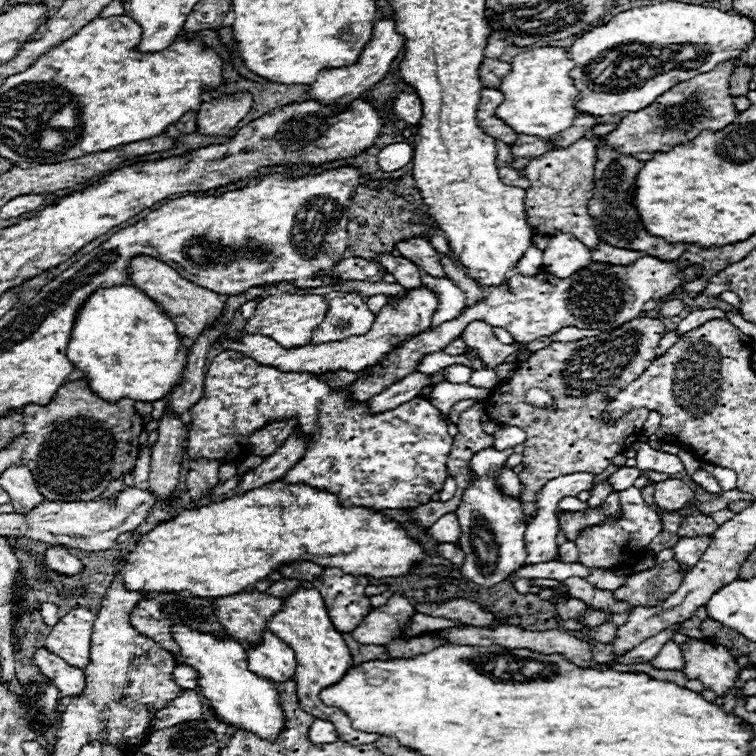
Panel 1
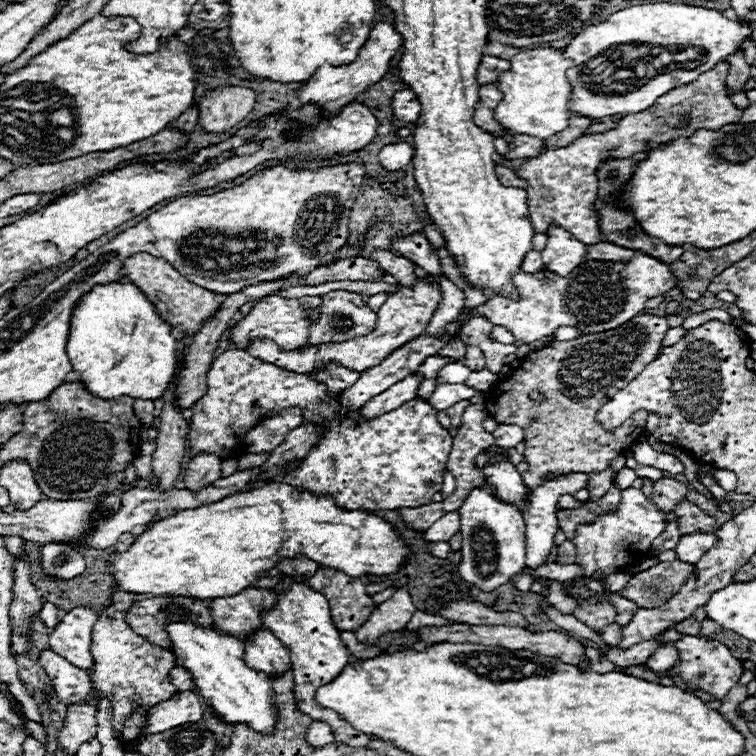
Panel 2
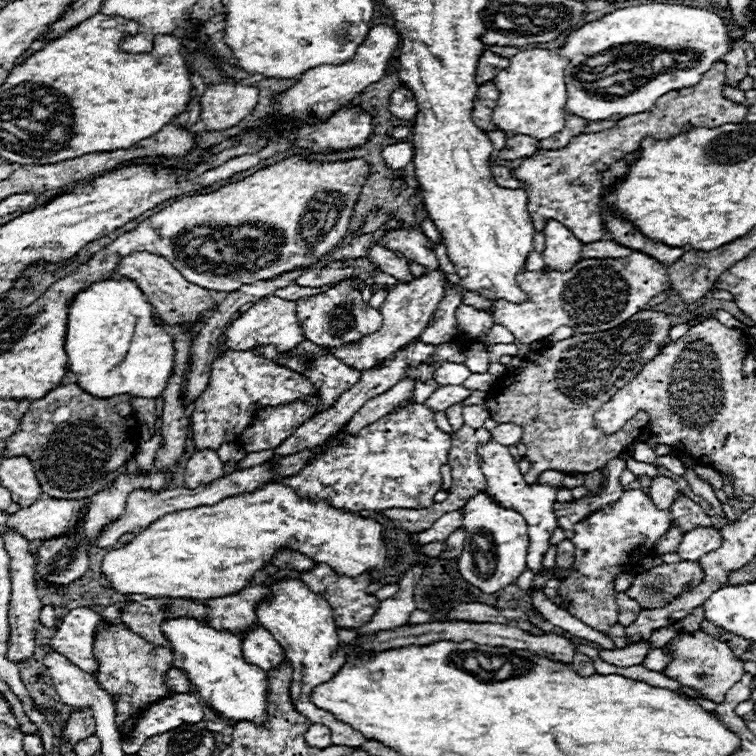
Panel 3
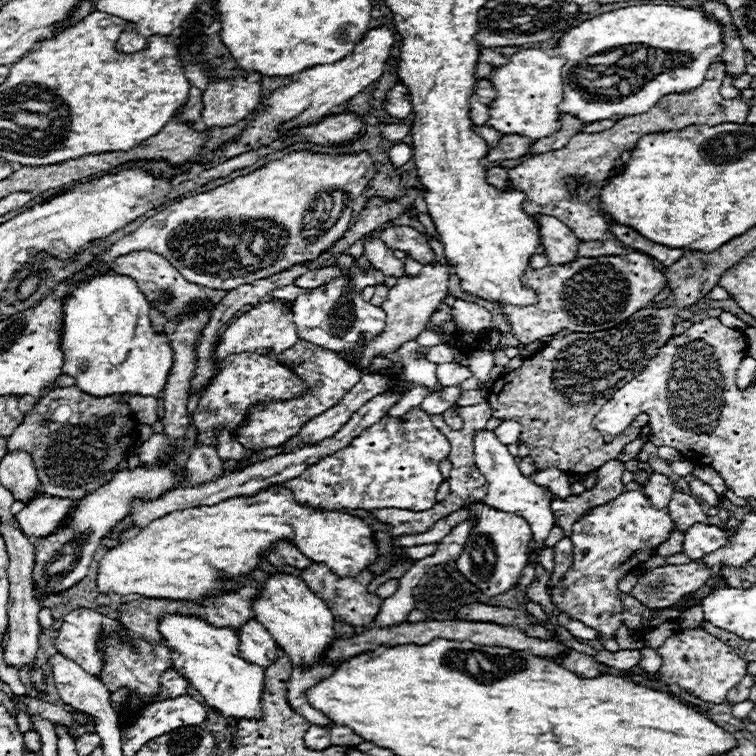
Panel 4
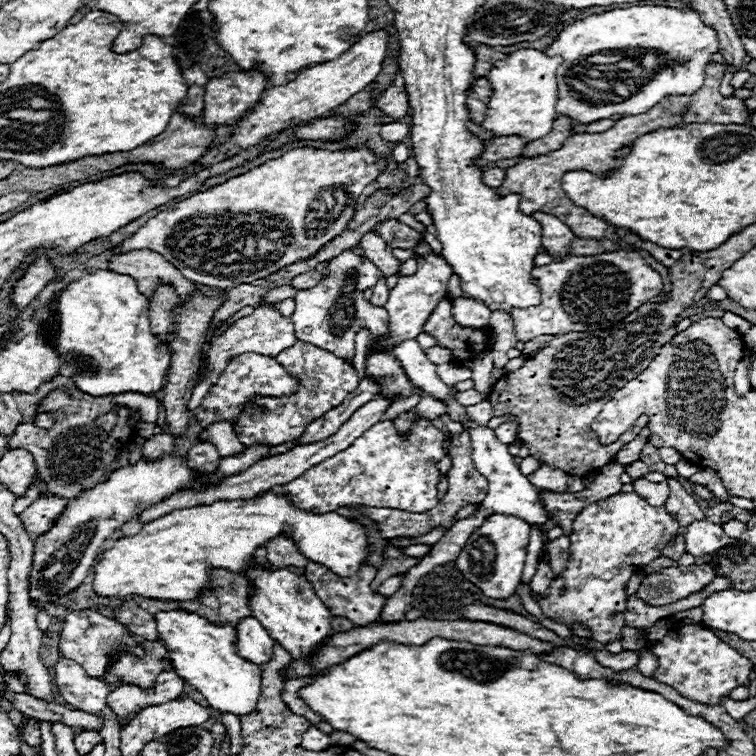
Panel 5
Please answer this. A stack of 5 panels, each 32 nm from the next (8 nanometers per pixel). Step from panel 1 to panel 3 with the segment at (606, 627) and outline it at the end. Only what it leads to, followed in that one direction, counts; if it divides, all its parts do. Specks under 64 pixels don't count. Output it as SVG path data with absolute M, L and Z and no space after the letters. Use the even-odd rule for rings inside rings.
M620 624L612 626L610 632L606 634L606 638L612 640L612 644L616 644L616 648L622 648L624 646L624 640L626 640L626 634L624 634L624 628Z

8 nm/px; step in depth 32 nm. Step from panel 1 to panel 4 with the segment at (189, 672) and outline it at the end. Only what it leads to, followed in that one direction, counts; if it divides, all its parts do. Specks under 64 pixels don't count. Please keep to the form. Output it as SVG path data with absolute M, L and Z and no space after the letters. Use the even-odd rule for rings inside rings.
M174 668L172 670L166 670L160 676L160 680L162 680L162 694L156 696L152 702L160 702L160 700L168 700L168 698L180 696L180 694L186 694L188 680L184 676L180 676Z

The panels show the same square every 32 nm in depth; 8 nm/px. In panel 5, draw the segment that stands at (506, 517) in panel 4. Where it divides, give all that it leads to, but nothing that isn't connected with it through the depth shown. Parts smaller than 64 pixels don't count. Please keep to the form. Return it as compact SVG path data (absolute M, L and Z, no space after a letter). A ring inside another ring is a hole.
M492 514L478 530L472 532L460 556L456 558L456 566L488 598L506 598L520 586L528 540L530 526L526 520L510 514Z

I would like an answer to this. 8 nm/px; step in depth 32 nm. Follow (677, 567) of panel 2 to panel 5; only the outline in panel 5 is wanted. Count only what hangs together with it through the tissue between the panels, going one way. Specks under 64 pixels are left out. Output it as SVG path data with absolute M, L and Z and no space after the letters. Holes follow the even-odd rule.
M708 564L660 568L640 582L634 596L650 606L668 606L702 590L714 576L716 572Z

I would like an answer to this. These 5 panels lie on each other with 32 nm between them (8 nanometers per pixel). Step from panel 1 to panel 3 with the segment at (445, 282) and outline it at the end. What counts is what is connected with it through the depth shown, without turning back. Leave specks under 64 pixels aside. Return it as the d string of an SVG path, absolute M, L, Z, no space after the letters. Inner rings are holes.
M446 282L446 294L438 306L438 312L432 318L432 324L428 326L428 330L424 330L424 334L418 340L440 344L448 336L452 336L456 332L456 308L460 304L462 304L460 292Z

